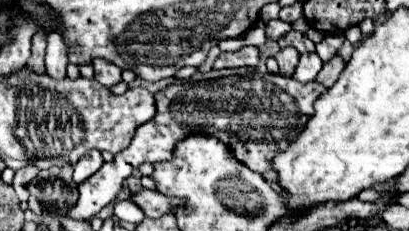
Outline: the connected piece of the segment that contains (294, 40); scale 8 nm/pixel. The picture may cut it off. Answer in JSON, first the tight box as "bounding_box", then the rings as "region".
{"bounding_box":[279,31,315,53],"region":[[[289,31],[285,37],[279,39],[279,45],[281,45],[281,47],[291,45],[291,47],[299,49],[301,53],[305,53],[305,51],[313,51],[313,47],[315,47],[315,43],[309,41],[309,37],[303,35],[303,33],[299,33],[299,31]]]}

